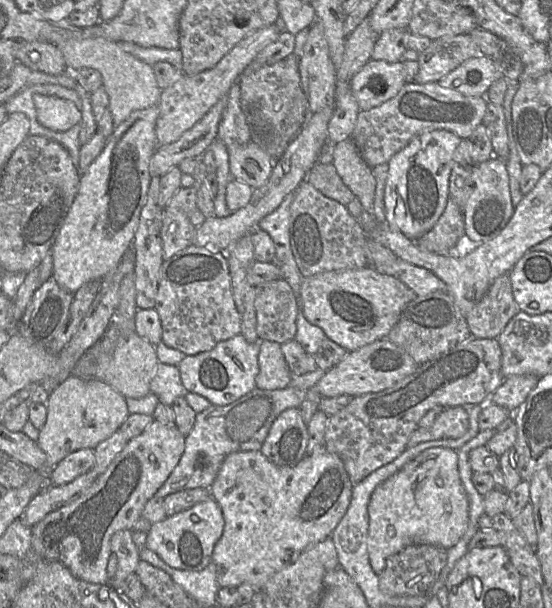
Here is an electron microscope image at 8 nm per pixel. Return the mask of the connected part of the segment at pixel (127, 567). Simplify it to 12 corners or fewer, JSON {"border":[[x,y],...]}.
{"border":[[119,530],[111,538],[118,565],[110,586],[119,589],[135,572],[140,550],[132,530]]}

